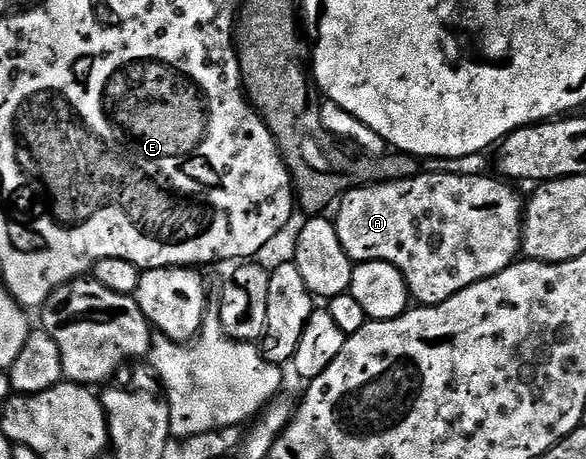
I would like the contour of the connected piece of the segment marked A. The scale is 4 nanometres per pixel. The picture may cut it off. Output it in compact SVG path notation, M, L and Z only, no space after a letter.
M420 173L413 179L397 181L396 183L376 183L369 187L354 187L353 190L348 191L346 195L338 200L337 208L339 207L339 212L333 215L337 237L341 237L341 245L345 249L345 253L351 258L352 264L368 263L369 261L392 263L405 277L407 288L410 289L412 300L416 304L424 307L432 307L441 301L449 301L449 297L461 293L461 289L465 289L469 285L479 283L482 279L488 279L504 271L506 267L516 262L517 256L521 251L521 244L523 242L523 217L525 214L524 200L522 198L519 200L519 195L511 188L514 186L510 182L500 181L498 178L495 178L496 180L489 178L486 174L431 175Z

